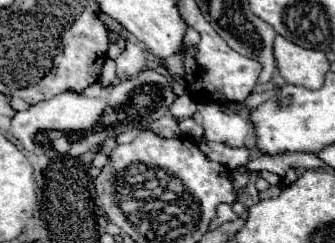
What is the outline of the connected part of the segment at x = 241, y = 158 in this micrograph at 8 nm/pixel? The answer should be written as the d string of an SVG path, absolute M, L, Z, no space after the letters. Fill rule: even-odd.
M196 138L196 146L214 162L220 162L226 168L236 168L248 162L248 150L246 148L230 148L226 144L216 144L206 138Z

